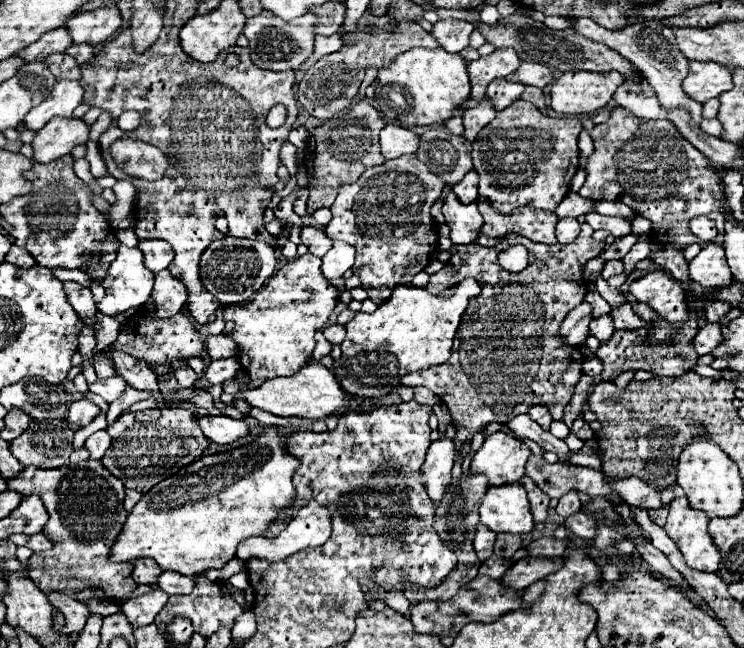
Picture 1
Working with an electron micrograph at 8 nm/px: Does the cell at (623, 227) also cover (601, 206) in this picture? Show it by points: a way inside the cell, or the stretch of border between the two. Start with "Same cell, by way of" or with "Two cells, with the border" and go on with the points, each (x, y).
Two cells, with the border (593, 211), (597, 212), (598, 214), (603, 214), (604, 216), (612, 216), (627, 219)

